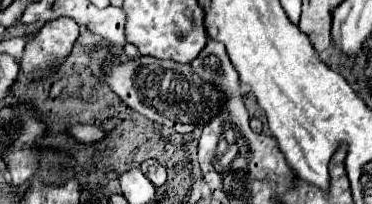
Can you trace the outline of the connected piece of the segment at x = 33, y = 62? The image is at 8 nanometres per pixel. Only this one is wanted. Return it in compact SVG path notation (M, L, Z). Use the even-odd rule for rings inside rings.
M61 16L49 20L37 34L33 42L25 46L25 54L19 62L21 70L29 80L35 80L47 68L55 68L63 62L63 58L71 52L75 40L79 36L79 26L75 20Z

